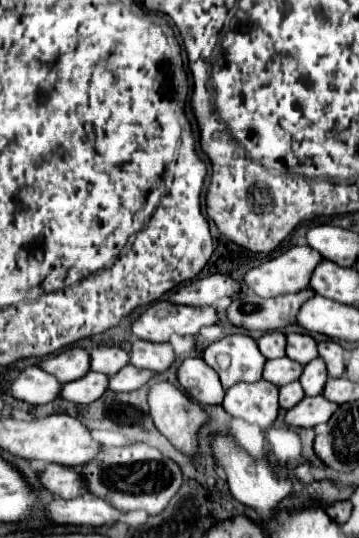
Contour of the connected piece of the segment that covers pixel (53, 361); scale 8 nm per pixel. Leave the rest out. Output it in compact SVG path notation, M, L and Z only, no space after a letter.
M73 346L61 354L53 354L41 362L41 368L53 374L61 384L83 378L91 370L91 356L85 348Z

